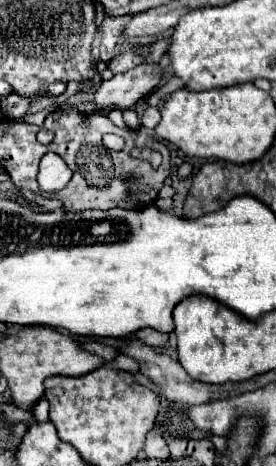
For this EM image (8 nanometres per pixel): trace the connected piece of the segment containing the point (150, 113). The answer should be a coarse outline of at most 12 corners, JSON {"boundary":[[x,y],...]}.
{"boundary":[[148,106],[142,120],[146,128],[156,128],[160,110]]}

